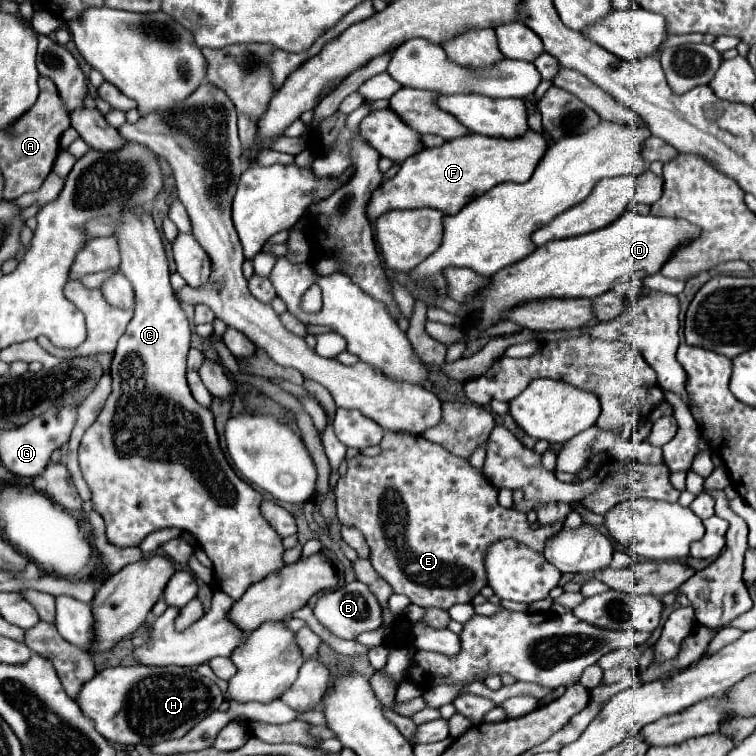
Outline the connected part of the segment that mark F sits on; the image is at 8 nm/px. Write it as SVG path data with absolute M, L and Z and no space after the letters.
M527 132L521 140L491 140L487 136L471 134L445 142L439 148L423 148L419 154L407 158L399 172L383 180L373 192L367 206L367 218L373 222L387 210L403 208L435 208L443 214L457 214L469 200L491 190L499 182L525 182L531 178L535 164L543 158L549 142L545 134Z

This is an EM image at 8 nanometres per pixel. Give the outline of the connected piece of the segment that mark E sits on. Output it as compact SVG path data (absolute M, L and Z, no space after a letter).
M385 432L381 448L381 454L373 458L357 454L349 460L349 470L339 478L335 490L337 518L343 526L353 526L365 536L377 574L393 586L395 594L405 594L417 606L439 606L449 610L455 604L471 602L487 584L483 556L491 542L513 538L541 552L543 542L563 526L563 522L555 522L553 526L531 526L527 514L501 508L497 502L499 488L491 484L483 468L473 468L469 458L455 456L423 436Z

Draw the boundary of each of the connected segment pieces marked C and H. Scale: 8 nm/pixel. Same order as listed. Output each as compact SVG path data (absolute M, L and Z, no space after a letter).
M123 208L113 236L119 240L119 270L135 288L135 316L121 336L111 362L113 392L107 398L99 418L87 428L79 446L79 466L91 490L93 510L99 512L107 526L107 540L119 548L139 546L145 536L163 528L179 528L195 536L199 546L211 558L215 584L219 590L239 600L245 590L279 572L283 562L283 538L263 520L259 512L261 494L243 482L229 466L215 432L215 420L209 408L195 402L187 384L187 352L191 330L187 318L173 296L169 284L169 266L161 234L143 208Z
M117 666L101 670L87 682L75 702L95 722L97 732L113 744L157 744L185 736L203 718L219 710L223 692L219 686L183 666Z

